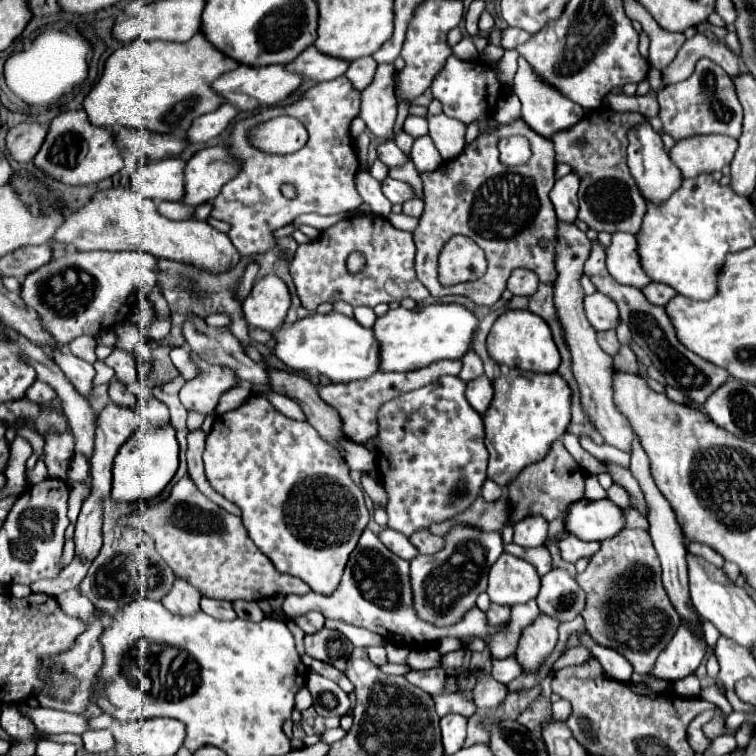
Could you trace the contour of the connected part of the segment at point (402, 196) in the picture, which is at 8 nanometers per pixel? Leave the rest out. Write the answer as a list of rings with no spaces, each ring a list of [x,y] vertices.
[[[386,178],[382,182],[382,194],[392,202],[392,204],[404,204],[406,200],[412,200],[416,198],[414,190],[410,184],[406,182],[400,182],[400,180],[392,180],[392,178]]]

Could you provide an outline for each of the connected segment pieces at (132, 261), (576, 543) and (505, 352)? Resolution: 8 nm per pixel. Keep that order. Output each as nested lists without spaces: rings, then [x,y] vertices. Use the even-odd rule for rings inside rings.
[[[66,250],[20,282],[20,298],[38,312],[42,328],[54,336],[58,344],[66,346],[82,334],[96,336],[122,322],[132,304],[142,300],[154,288],[156,278],[158,266],[156,258],[150,254]]]
[[[568,534],[562,542],[560,542],[560,556],[564,562],[576,562],[580,558],[590,558],[596,554],[596,550],[600,548],[598,542],[584,542],[580,538],[576,538],[574,534]]]
[[[506,310],[488,334],[488,352],[498,364],[532,372],[556,372],[560,366],[560,352],[552,340],[548,324],[530,310]]]

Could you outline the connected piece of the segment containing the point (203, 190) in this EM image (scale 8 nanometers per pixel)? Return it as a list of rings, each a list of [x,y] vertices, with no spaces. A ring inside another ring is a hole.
[[[212,146],[196,152],[186,162],[186,178],[184,178],[184,198],[180,200],[186,206],[200,206],[210,202],[224,186],[224,180],[234,178],[238,170],[238,162],[234,162],[226,146]]]

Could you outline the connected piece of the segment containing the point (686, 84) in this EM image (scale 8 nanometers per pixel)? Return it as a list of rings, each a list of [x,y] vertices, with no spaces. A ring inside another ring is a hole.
[[[700,58],[694,74],[678,84],[666,86],[658,92],[660,120],[664,132],[674,140],[688,138],[692,134],[726,134],[738,138],[742,134],[742,106],[736,98],[734,82],[724,70],[708,58]],[[692,130],[692,132],[690,132]]]

